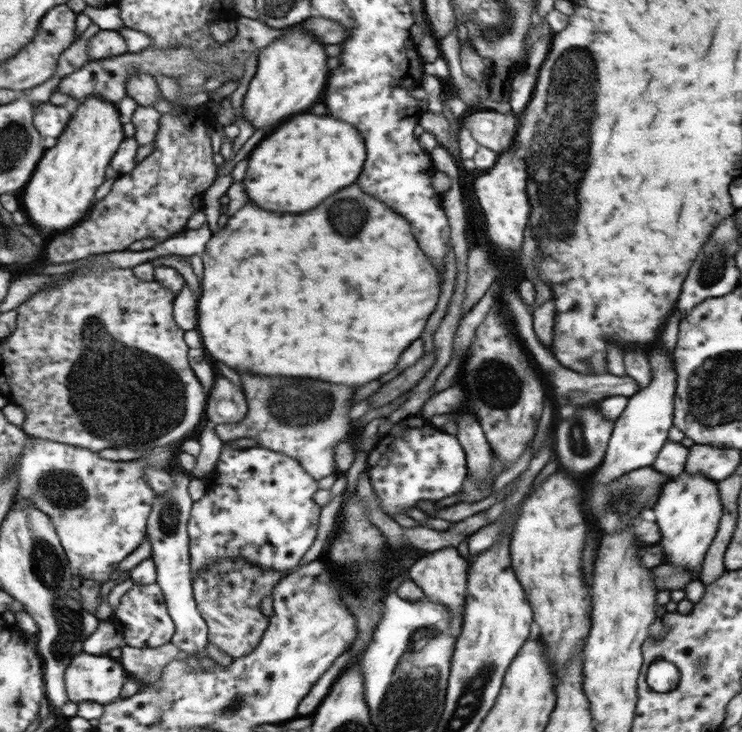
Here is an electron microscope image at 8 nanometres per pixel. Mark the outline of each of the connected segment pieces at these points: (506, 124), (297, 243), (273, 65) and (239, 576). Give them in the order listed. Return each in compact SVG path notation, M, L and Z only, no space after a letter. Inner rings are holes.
M494 110L469 113L461 124L461 128L468 129L479 142L479 146L499 154L516 145L515 136L518 126L519 120L513 113L502 114Z
M356 184L354 188L346 188L346 192L338 192L338 196L330 196L322 208L314 208L314 212L290 214L280 216L274 212L264 212L256 206L244 206L228 219L228 224L214 232L206 245L206 250L200 254L204 265L202 290L197 304L197 330L203 338L202 351L211 358L218 358L218 362L226 364L228 368L236 370L238 374L254 374L256 376L286 376L286 378L314 378L332 384L342 384L348 388L360 388L372 380L378 380L382 374L392 370L400 358L400 354L420 338L428 316L434 312L440 288L438 279L440 274L434 270L434 264L428 262L430 256L422 254L412 234L412 224L404 220L404 216L392 212L386 204L374 200L372 196L364 194Z
M300 23L287 27L286 32L272 43L258 54L256 73L242 101L244 116L255 130L268 130L274 124L288 120L292 114L300 114L314 106L328 78L326 45L304 32Z
M222 558L204 572L191 572L193 595L198 612L206 621L209 642L234 658L252 653L269 621L260 610L260 603L264 597L272 596L276 583L290 570L264 570L240 558Z

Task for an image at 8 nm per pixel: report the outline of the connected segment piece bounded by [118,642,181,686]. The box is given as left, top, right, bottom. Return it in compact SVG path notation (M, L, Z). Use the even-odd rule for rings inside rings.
M170 643L162 644L156 648L136 648L124 645L121 647L122 655L118 658L120 663L125 667L128 678L136 678L142 686L150 685L161 676L162 670L168 663L174 662L178 652L181 651L177 645Z

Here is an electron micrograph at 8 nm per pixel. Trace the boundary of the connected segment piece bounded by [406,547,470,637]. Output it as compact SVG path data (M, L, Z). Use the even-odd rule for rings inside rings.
M456 547L442 548L436 552L425 553L414 561L412 567L406 570L409 578L414 581L428 598L434 602L444 604L450 612L450 620L453 621L451 629L458 637L461 623L464 622L466 596L468 594L467 578L470 562L458 552Z

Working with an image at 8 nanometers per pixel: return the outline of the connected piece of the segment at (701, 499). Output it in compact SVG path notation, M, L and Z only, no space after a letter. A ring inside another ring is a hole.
M682 472L663 486L661 493L652 506L659 527L659 542L664 563L684 570L692 578L699 579L704 554L716 534L723 506L718 498L716 480L702 475L690 475Z

